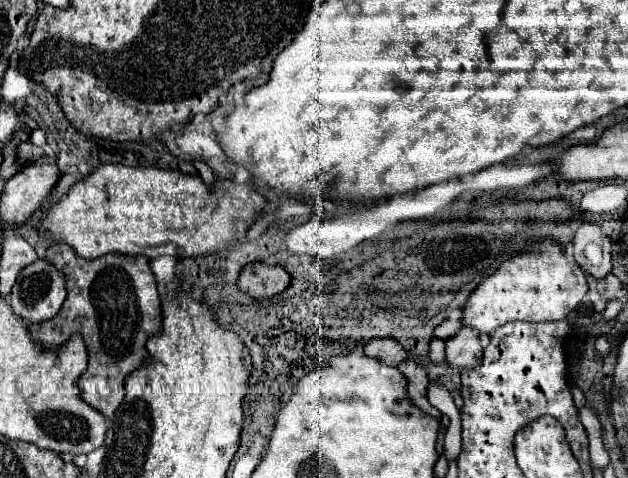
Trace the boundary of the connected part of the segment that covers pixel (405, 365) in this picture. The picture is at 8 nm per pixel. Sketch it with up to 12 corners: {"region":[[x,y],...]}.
{"region":[[412,357],[398,369],[408,377],[408,397],[424,413],[440,419],[442,413],[426,399],[426,369]]}

